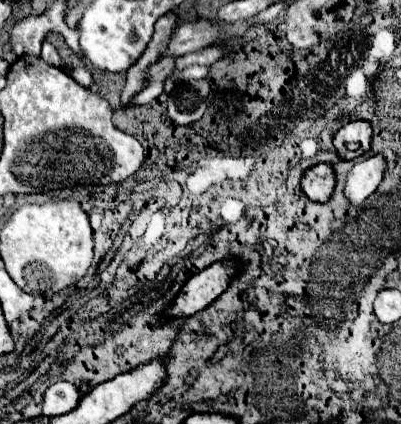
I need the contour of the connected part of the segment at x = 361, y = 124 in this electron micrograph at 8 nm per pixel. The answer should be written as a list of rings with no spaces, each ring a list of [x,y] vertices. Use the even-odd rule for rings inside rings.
[[[350,121],[344,125],[336,137],[334,137],[334,147],[340,155],[340,159],[356,159],[370,151],[370,141],[372,141],[372,127],[368,121]],[[348,143],[358,143],[360,147],[350,151],[346,145]]]

